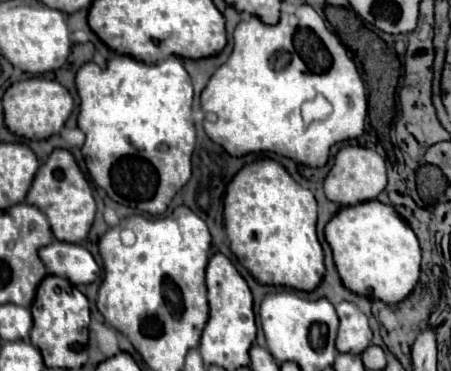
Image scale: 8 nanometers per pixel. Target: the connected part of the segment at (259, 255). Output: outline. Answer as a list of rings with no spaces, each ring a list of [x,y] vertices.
[[[270,158],[246,164],[228,184],[224,198],[224,226],[230,240],[230,250],[238,262],[262,284],[290,286],[296,290],[314,290],[324,276],[322,246],[316,238],[316,200],[314,194],[302,188],[286,168]]]

